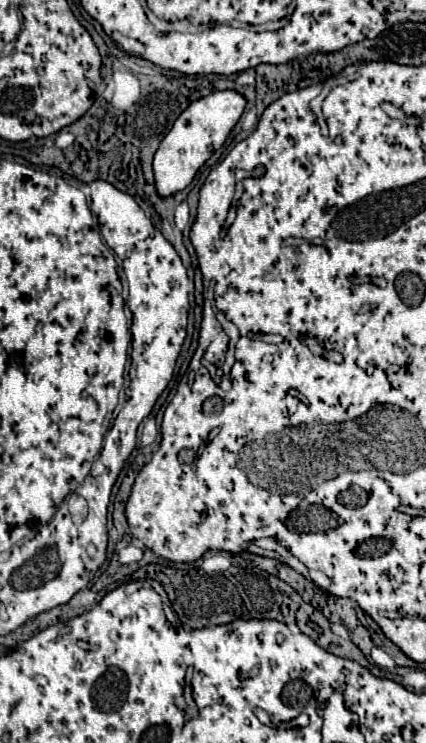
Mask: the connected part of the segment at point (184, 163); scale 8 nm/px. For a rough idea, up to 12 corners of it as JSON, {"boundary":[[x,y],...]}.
{"boundary":[[214,91],[190,103],[154,155],[166,199],[224,145],[246,99]]}

